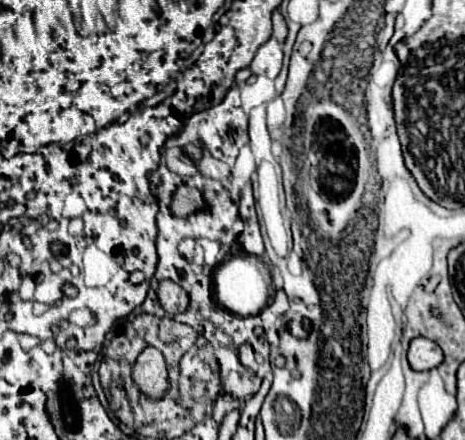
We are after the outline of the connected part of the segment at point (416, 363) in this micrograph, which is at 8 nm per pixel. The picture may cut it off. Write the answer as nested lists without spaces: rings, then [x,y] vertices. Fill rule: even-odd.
[[[424,337],[412,339],[410,349],[408,349],[408,361],[414,371],[436,369],[442,363],[442,357],[444,357],[444,353],[434,341],[424,339]]]

